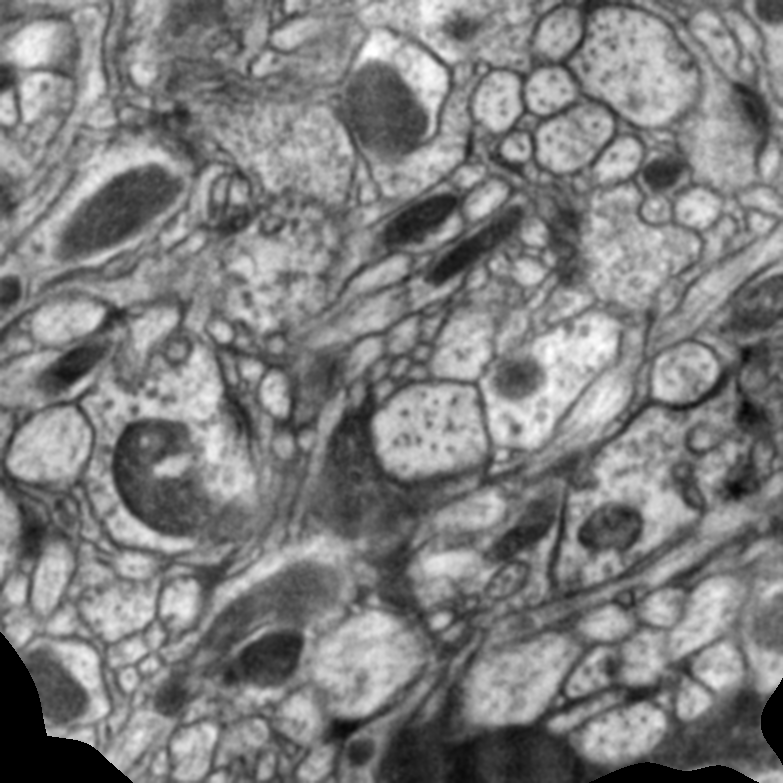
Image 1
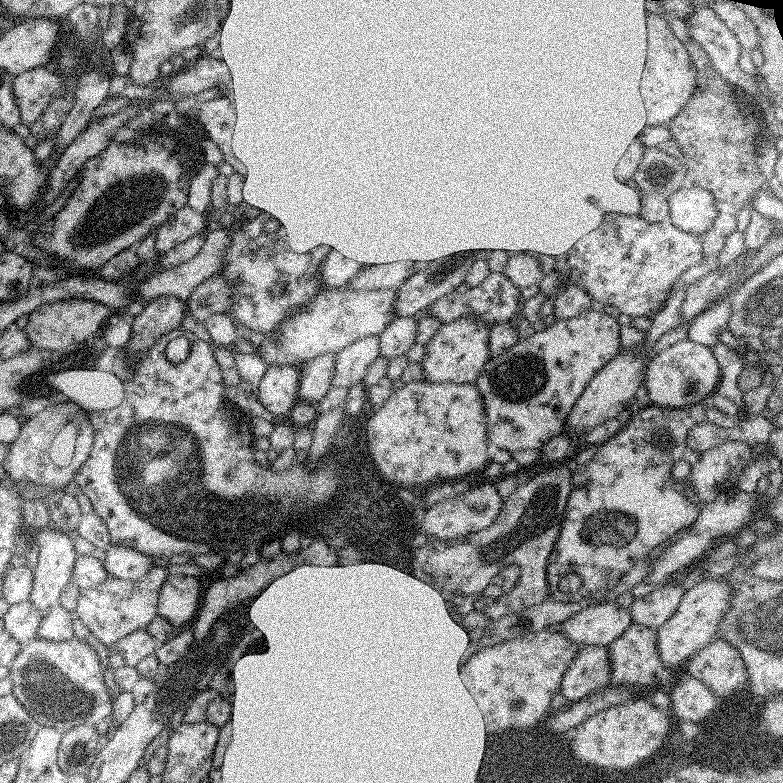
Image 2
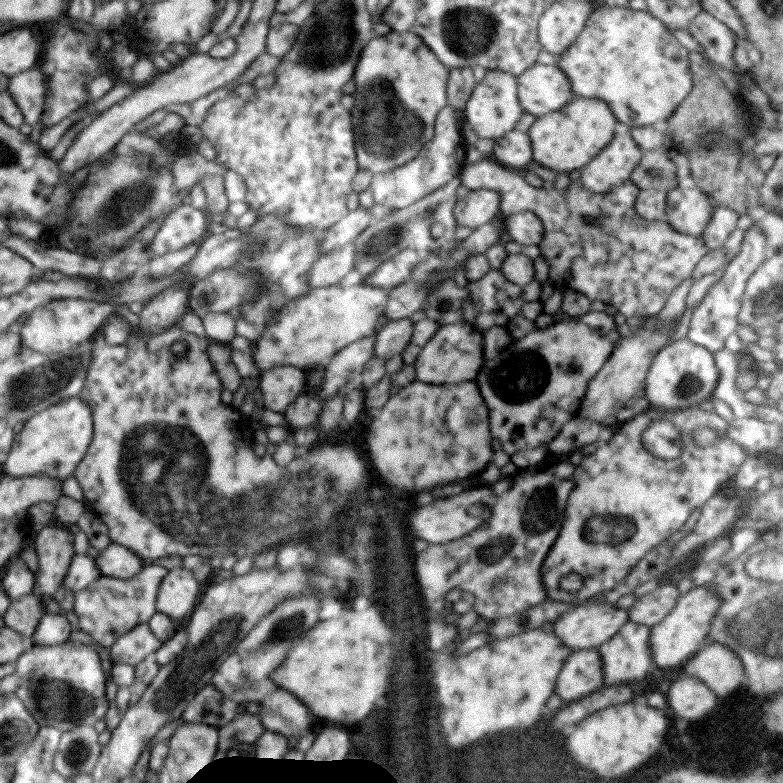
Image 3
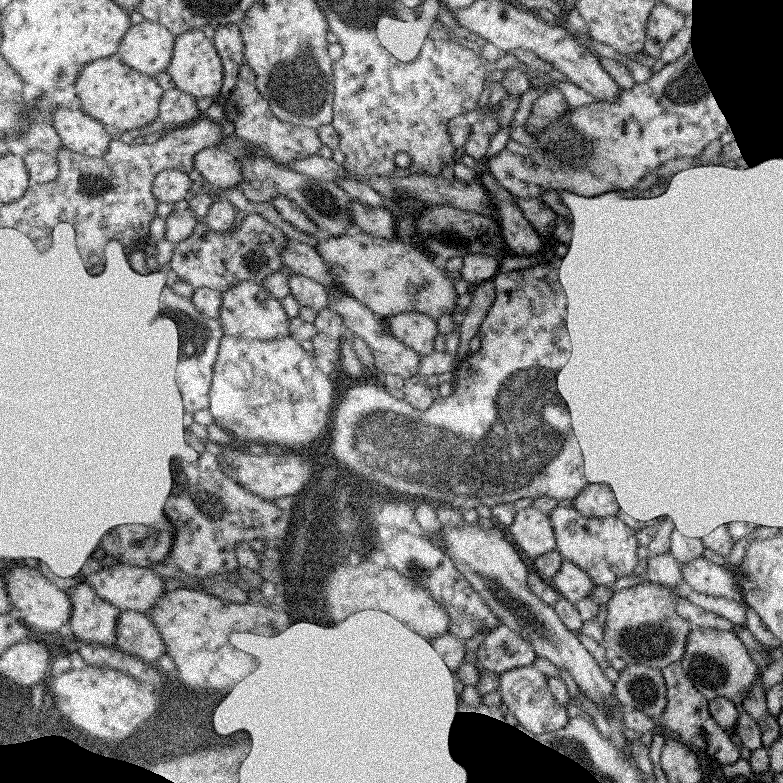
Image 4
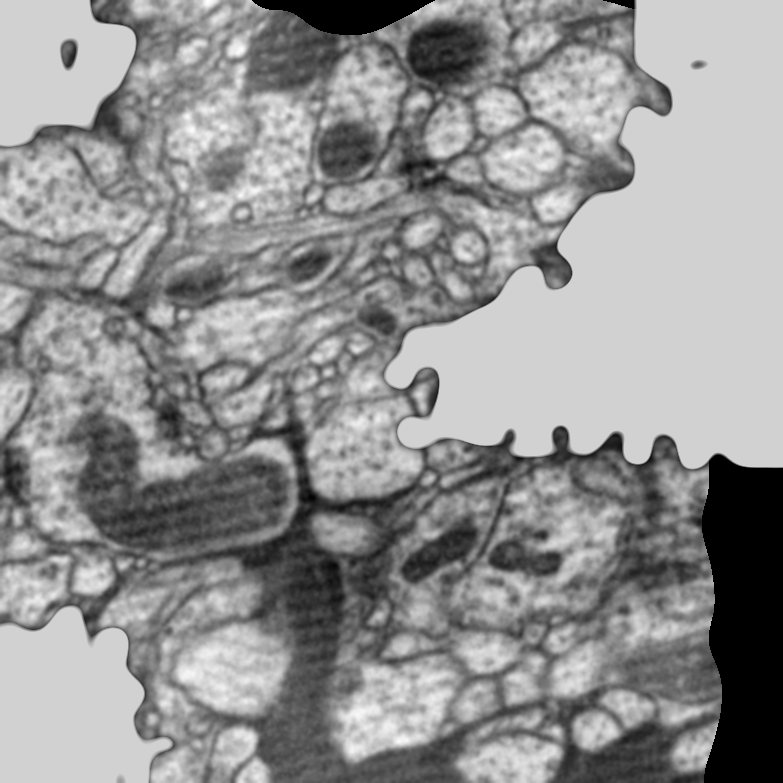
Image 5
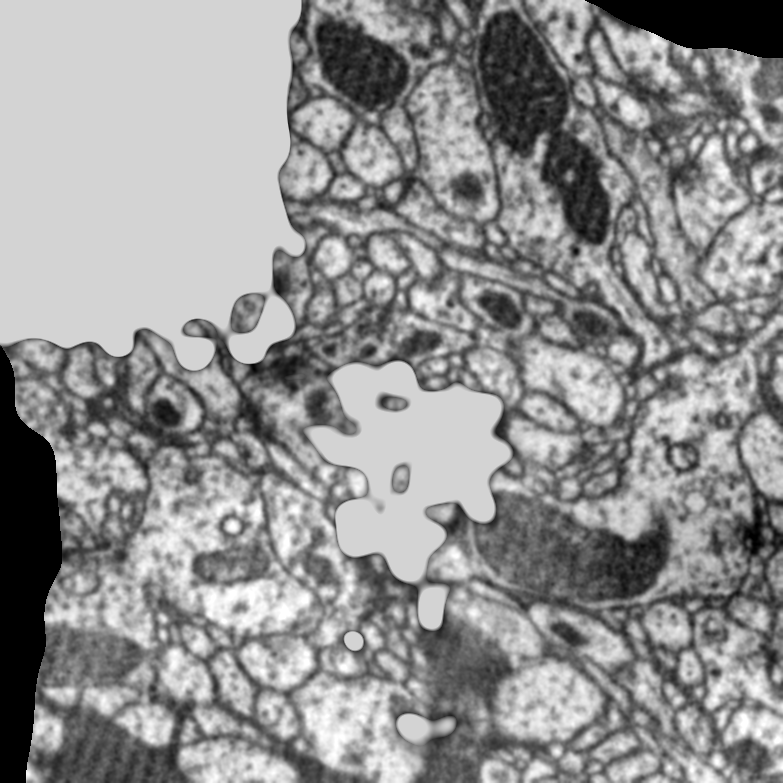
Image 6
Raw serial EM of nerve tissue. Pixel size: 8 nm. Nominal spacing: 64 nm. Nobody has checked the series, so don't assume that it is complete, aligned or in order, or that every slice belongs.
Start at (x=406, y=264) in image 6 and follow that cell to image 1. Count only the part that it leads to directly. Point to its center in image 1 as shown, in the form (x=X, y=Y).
(x=479, y=203)

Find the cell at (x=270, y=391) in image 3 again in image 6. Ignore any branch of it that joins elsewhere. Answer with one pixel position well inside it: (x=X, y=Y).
(x=544, y=409)

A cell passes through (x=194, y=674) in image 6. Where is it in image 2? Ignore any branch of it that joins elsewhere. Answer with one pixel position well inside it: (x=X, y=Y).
(x=692, y=626)

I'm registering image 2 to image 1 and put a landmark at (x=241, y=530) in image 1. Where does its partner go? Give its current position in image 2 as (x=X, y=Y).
(x=241, y=530)

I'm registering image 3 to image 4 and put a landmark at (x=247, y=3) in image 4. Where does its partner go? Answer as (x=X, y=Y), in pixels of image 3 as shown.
(x=437, y=48)

